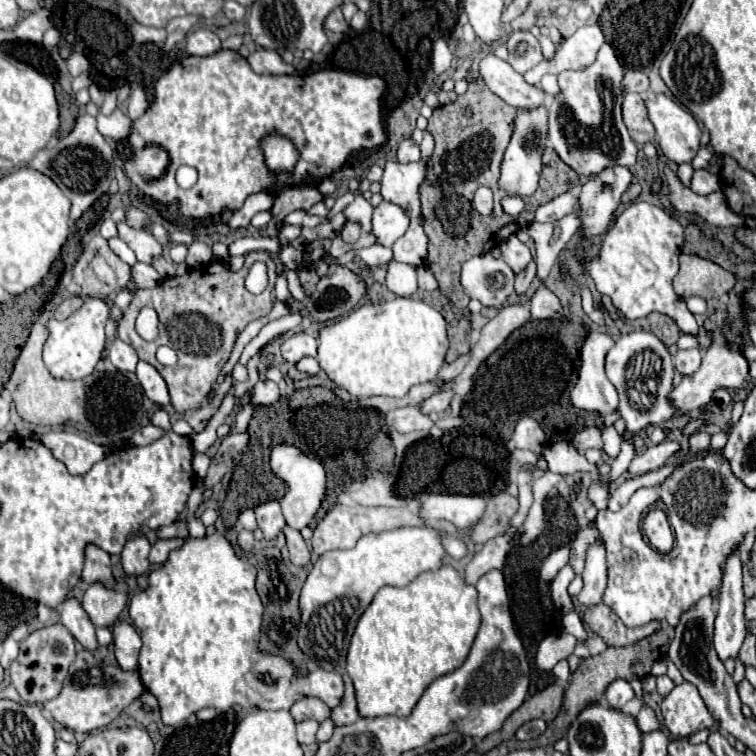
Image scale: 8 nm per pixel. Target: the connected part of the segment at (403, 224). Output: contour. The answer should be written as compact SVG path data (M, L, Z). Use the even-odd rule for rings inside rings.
M382 201L372 215L372 235L378 245L392 247L396 239L400 239L408 229L408 215L400 211L394 203Z

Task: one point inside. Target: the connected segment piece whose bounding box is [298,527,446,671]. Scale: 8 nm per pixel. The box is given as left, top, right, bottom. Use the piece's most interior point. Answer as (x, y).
(340, 587)

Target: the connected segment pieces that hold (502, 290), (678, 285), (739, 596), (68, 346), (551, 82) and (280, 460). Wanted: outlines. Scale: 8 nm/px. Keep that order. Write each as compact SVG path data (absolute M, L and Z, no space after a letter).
M492 253L468 259L462 265L460 283L470 299L478 299L484 307L500 309L504 299L514 293L514 271L504 259L494 259Z
M680 255L680 271L674 277L674 291L682 297L718 299L736 285L736 275L698 255Z
M740 547L734 549L722 565L722 585L718 593L718 617L714 631L714 647L722 661L736 657L746 637L744 619L744 589L742 589L742 559Z
M82 305L78 311L74 311L70 317L56 321L50 319L46 323L48 339L44 343L44 363L52 377L56 379L84 379L88 377L96 363L100 361L102 343L104 343L104 325L110 317L110 305Z
M544 75L542 81L540 81L540 85L542 85L542 89L544 89L548 95L552 95L552 97L560 93L560 85L558 85L558 79L556 79L554 75Z
M282 443L282 445L276 445L270 453L270 469L276 473L276 477L280 477L288 485L286 495L280 499L282 513L284 513L288 527L300 531L302 527L306 527L312 521L312 517L316 515L316 511L322 505L324 491L326 491L324 467L316 459L310 459L308 455L304 455L298 447Z

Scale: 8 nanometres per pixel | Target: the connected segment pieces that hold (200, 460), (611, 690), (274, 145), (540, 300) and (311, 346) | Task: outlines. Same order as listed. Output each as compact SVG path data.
M194 453L192 465L194 465L196 477L198 477L198 479L204 479L204 477L206 477L206 471L208 471L208 465L210 465L210 459L208 459L204 453Z
M616 679L614 683L608 685L608 691L606 691L606 701L612 709L622 709L630 699L634 699L634 691L632 687L628 685L628 681L624 679Z
M270 133L262 139L262 155L264 155L264 163L266 169L270 173L294 173L294 167L300 159L298 149L294 147L294 143L280 133Z
M540 287L532 297L532 319L556 319L556 317L564 317L562 303L550 289Z
M296 333L290 339L286 339L280 349L282 349L282 357L288 363L296 363L298 359L302 359L306 355L314 357L316 355L316 347L318 347L318 343L316 343L316 339L312 335Z

